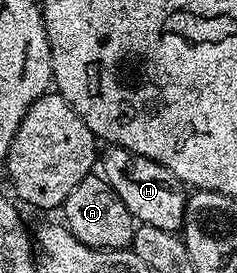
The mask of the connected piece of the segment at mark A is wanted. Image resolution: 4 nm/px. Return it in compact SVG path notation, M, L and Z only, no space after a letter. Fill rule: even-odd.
M92 172L69 192L61 207L62 221L78 242L94 250L126 250L135 235L136 220L121 204L121 196L98 173Z

